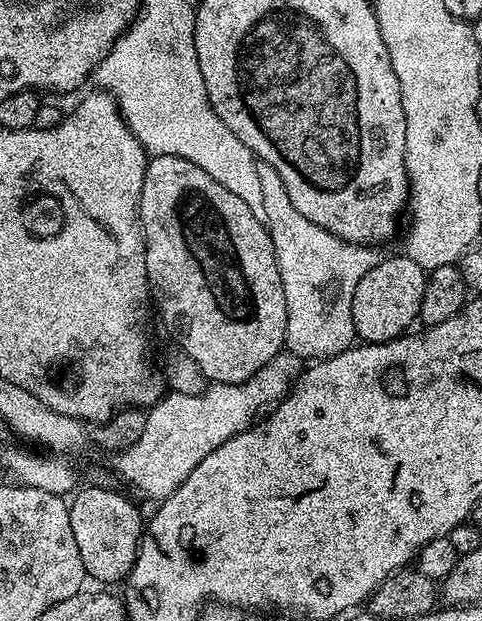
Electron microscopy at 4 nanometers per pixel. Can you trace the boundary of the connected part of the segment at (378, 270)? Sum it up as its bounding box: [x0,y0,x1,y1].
[352,257,427,343]

